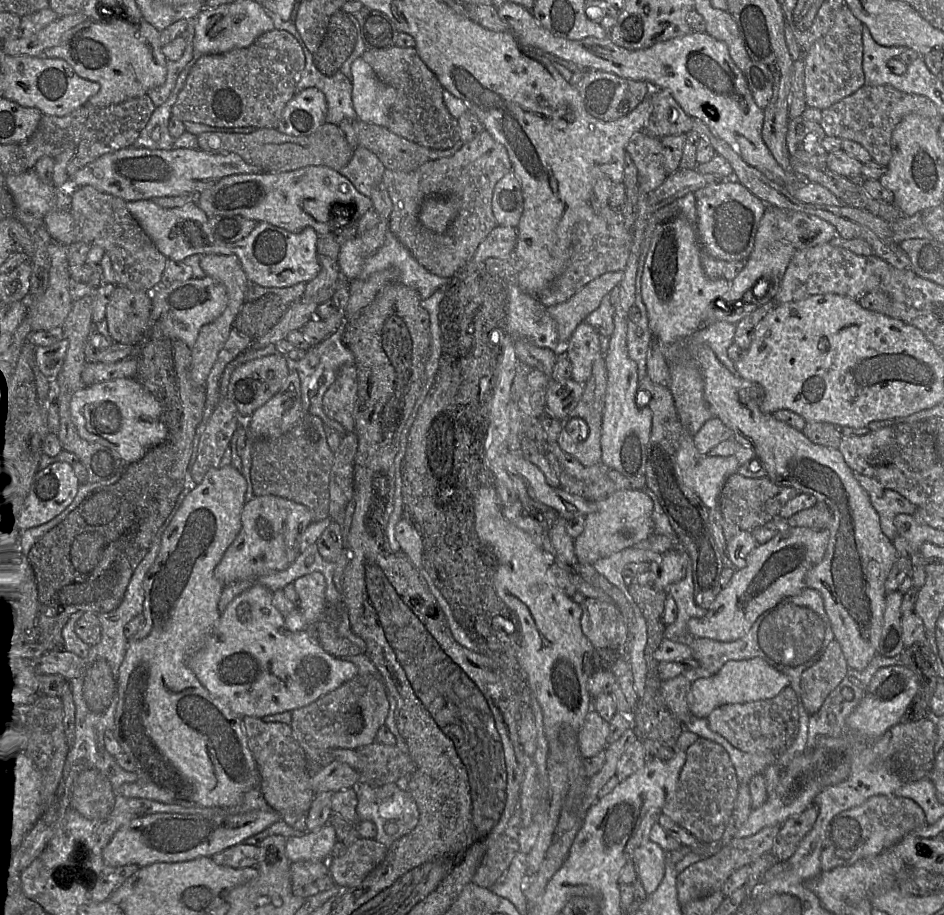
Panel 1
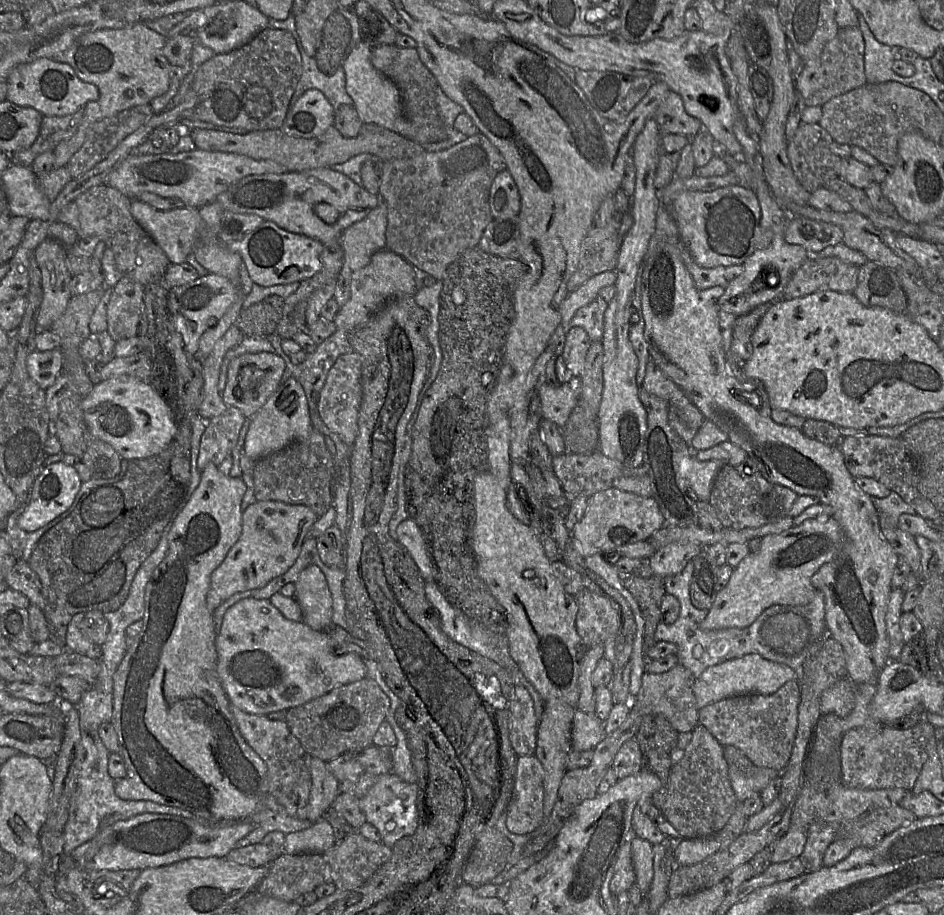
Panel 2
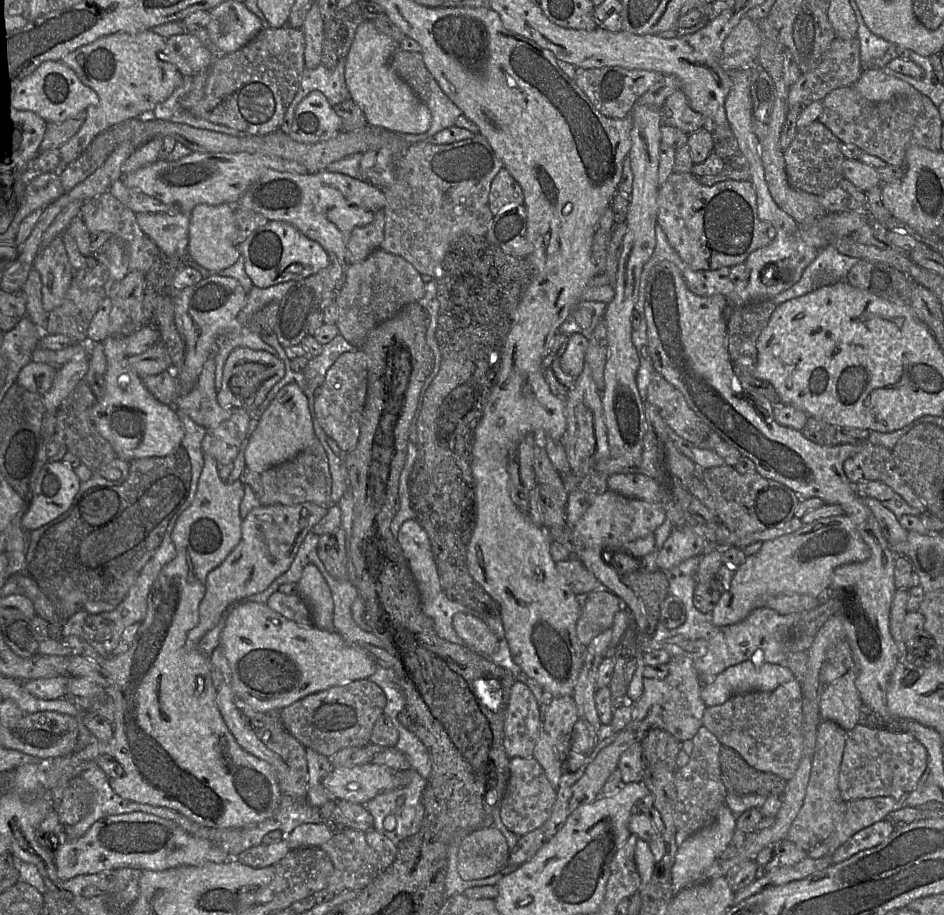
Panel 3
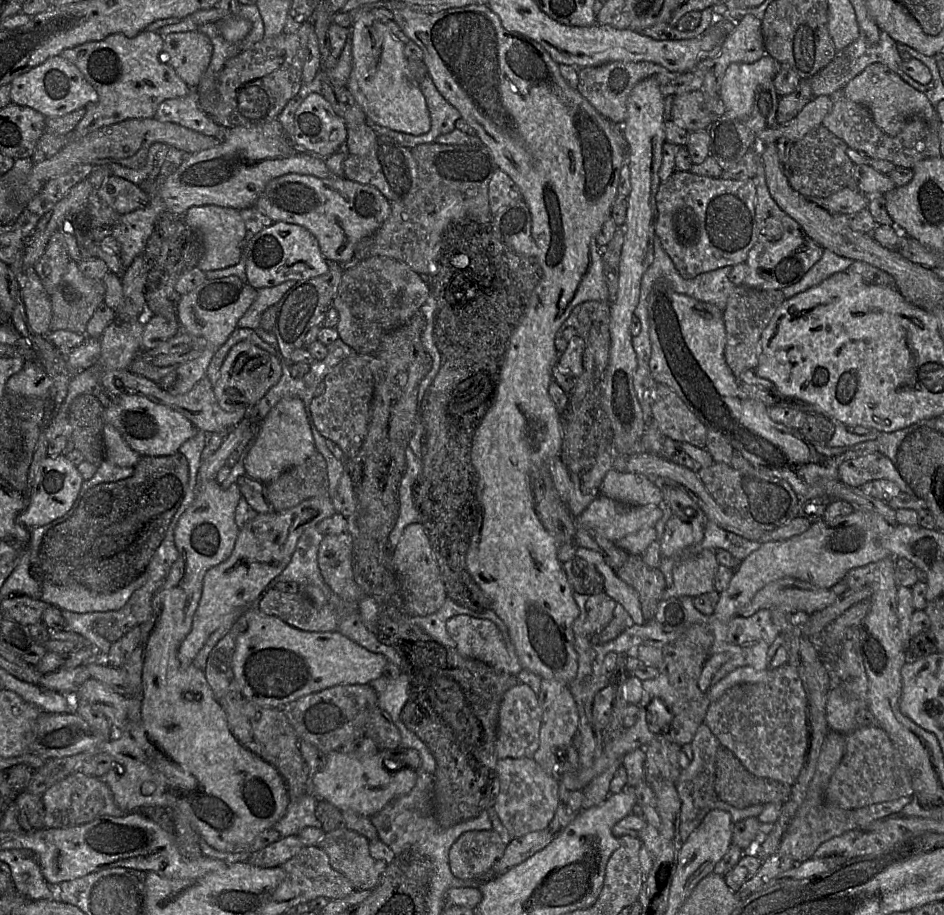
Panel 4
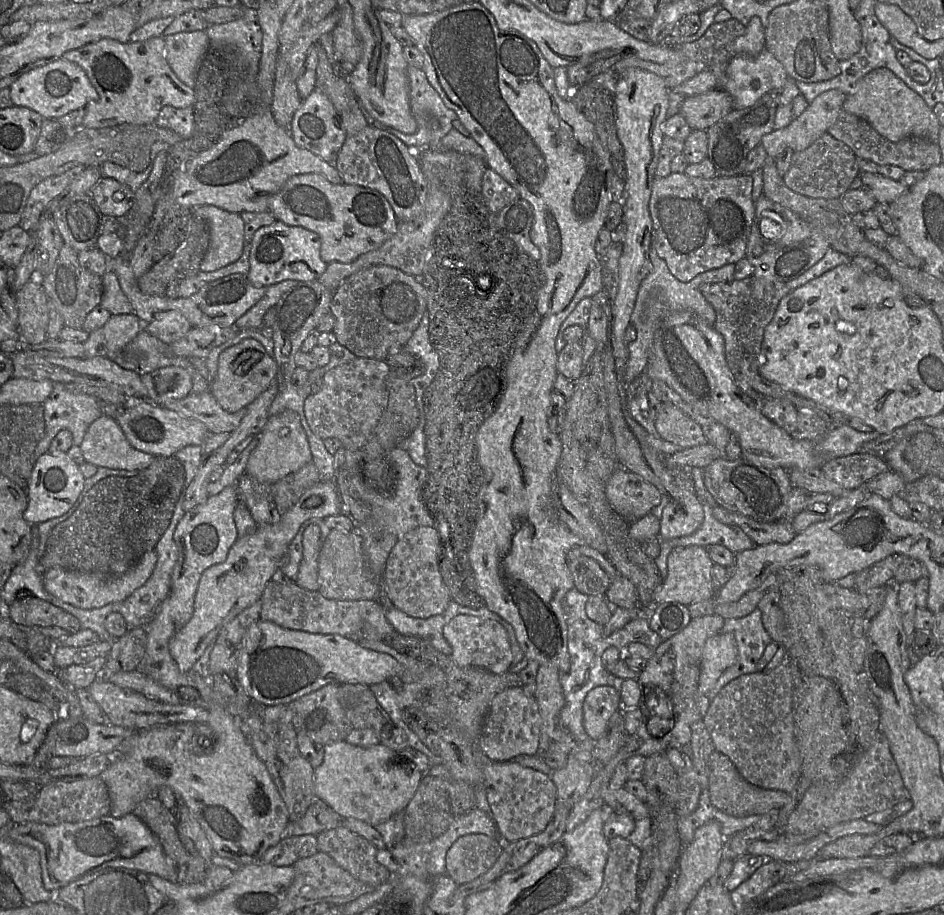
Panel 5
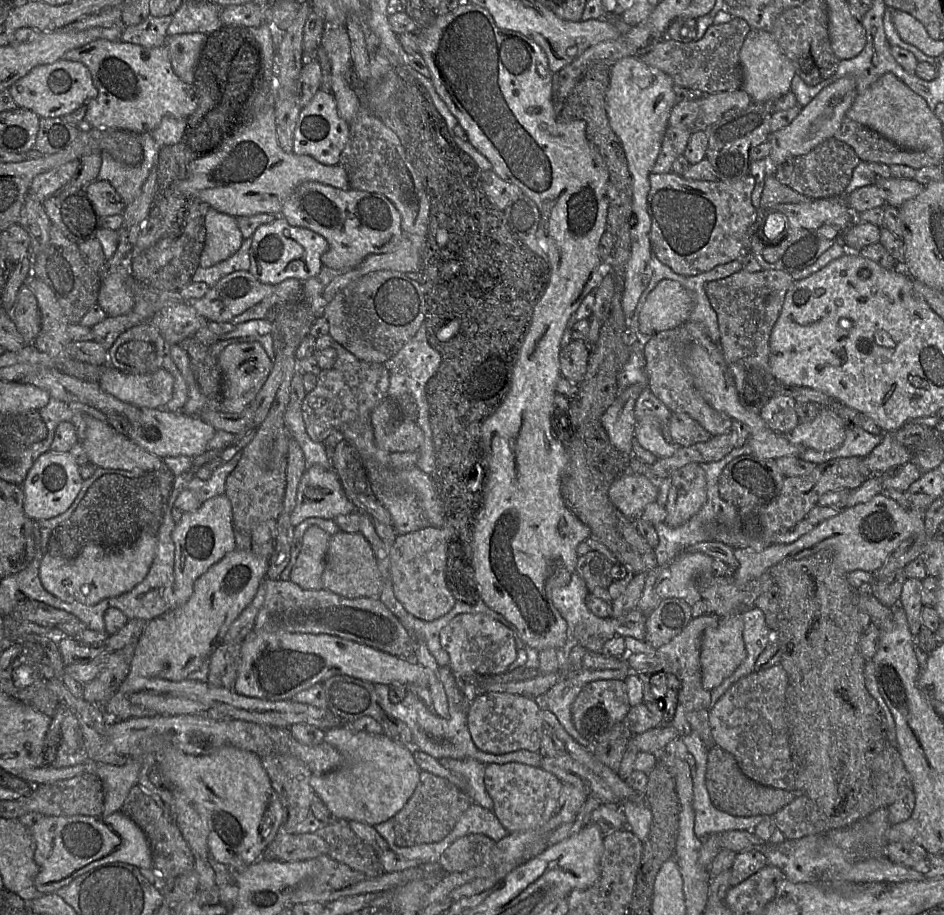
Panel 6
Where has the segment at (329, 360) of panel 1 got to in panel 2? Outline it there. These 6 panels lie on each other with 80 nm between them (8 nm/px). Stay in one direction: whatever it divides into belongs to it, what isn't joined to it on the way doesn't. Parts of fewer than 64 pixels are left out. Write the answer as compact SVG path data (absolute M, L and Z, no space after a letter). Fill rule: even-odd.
M337 328L334 334L328 337L321 344L317 345L316 350L312 354L308 354L306 360L298 365L293 364L291 358L285 352L283 352L281 347L281 338L278 335L274 333L272 336L267 337L270 343L272 344L273 348L275 349L275 353L282 357L286 364L281 384L284 383L290 377L294 377L301 383L305 392L306 399L308 401L311 423L314 429L318 430L324 436L328 437L330 437L331 431L327 428L327 426L324 424L319 415L318 401L320 391L325 384L328 372L334 365L337 358L343 354L350 354L354 352L352 346L350 345L350 342L348 341L348 334L348 332ZM315 391L317 391L317 394L315 394Z

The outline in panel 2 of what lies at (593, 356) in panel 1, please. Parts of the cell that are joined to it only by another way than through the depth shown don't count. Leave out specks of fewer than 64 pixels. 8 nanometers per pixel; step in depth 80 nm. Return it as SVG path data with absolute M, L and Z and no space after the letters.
M571 327L566 333L562 357L574 379L579 379L583 373L585 357L591 342L589 335L582 327Z

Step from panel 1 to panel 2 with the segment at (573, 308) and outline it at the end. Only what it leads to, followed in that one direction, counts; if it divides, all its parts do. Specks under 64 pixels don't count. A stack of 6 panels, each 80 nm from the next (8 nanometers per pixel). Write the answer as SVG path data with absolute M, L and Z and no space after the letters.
M605 271L591 277L576 290L569 293L560 306L561 325L569 328L570 321L576 311L596 299L600 289L614 285L616 278L615 271Z

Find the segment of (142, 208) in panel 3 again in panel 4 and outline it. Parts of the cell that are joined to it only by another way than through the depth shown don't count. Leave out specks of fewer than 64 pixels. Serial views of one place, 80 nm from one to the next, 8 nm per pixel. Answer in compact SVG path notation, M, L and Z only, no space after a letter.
M111 175L94 191L94 198L105 203L120 215L144 208L149 195L140 186Z

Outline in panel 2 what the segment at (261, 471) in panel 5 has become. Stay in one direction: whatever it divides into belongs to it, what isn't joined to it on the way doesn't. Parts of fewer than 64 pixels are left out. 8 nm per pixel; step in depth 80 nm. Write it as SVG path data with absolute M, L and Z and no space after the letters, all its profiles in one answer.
M290 377L282 383L261 409L250 419L244 443L244 452L257 461L273 452L282 450L295 441L306 439L313 430L308 401L301 383Z

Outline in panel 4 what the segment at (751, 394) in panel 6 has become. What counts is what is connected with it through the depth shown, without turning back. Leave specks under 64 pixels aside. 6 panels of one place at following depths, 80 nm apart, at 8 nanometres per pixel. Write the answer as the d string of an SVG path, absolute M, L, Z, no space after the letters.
M737 285L729 296L723 310L726 329L725 359L738 379L742 372L755 369L759 364L761 334L785 299L782 289L762 290L744 285Z

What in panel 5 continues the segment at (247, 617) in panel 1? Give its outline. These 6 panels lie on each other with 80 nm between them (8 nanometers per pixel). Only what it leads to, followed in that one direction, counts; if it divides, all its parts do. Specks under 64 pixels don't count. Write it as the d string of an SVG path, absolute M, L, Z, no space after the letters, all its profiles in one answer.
M258 619L255 621L247 630L241 647L241 651L238 658L236 674L239 683L244 689L245 693L252 698L254 701L259 702L266 706L274 706L274 705L287 705L296 699L307 695L311 692L314 692L321 687L328 684L364 684L367 686L371 686L373 684L377 684L383 681L388 681L390 678L394 676L398 676L401 678L401 674L404 671L404 667L398 663L393 657L388 654L372 651L366 648L361 647L357 642L350 640L346 637L337 635L337 634L313 634L309 632L304 632L300 630L293 630L283 628L273 622L265 621Z

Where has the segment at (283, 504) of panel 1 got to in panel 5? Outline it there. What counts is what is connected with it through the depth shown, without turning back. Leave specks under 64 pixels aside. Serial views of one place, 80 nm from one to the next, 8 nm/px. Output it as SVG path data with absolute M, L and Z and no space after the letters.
M321 480L306 490L297 503L281 514L277 523L259 525L251 533L238 537L226 559L203 572L195 595L193 614L169 642L170 653L180 671L191 670L209 644L216 641L221 630L239 613L260 600L279 561L287 555L292 540L304 522L311 519L324 520L340 513L340 500L335 482Z

